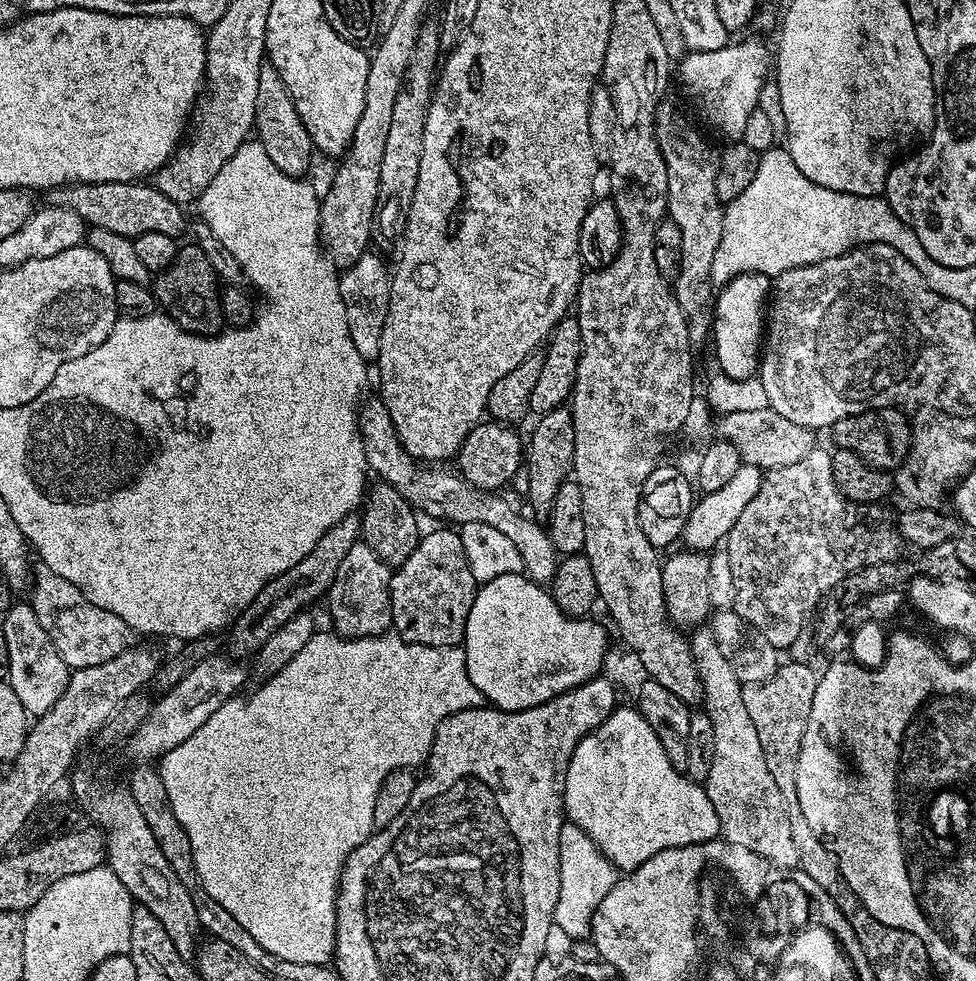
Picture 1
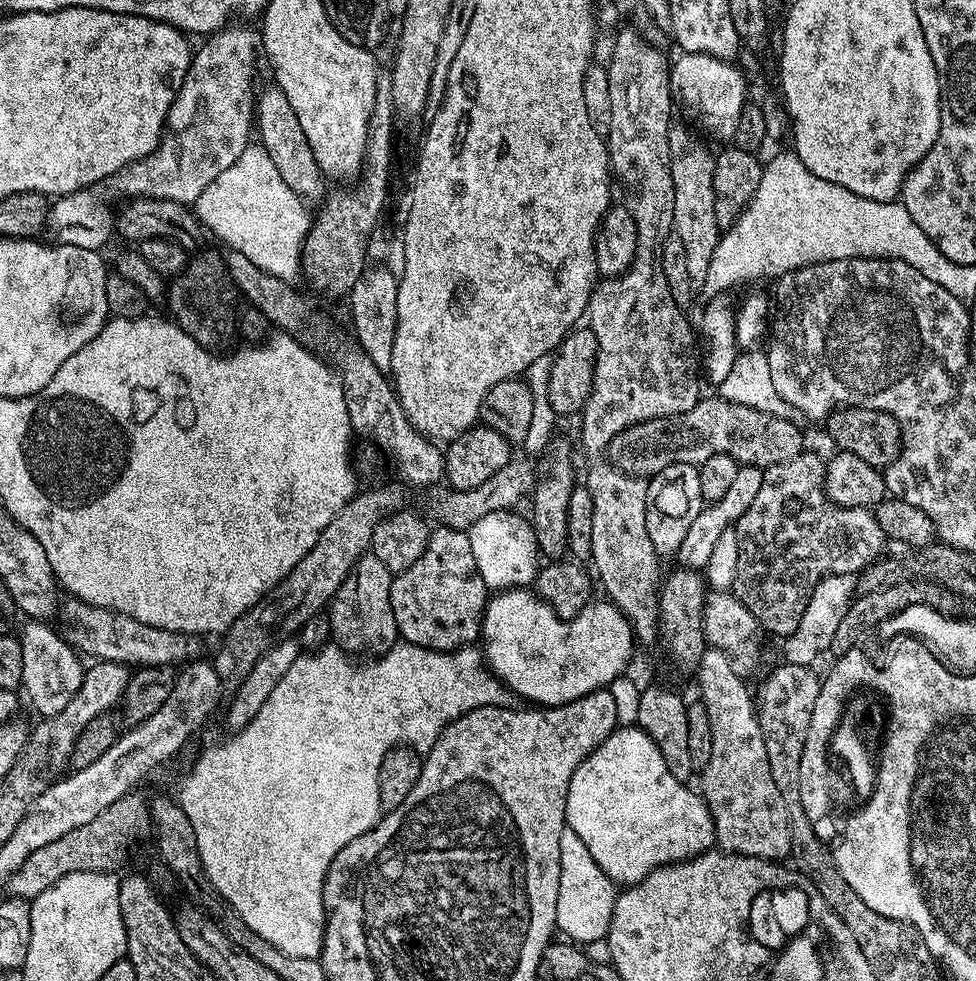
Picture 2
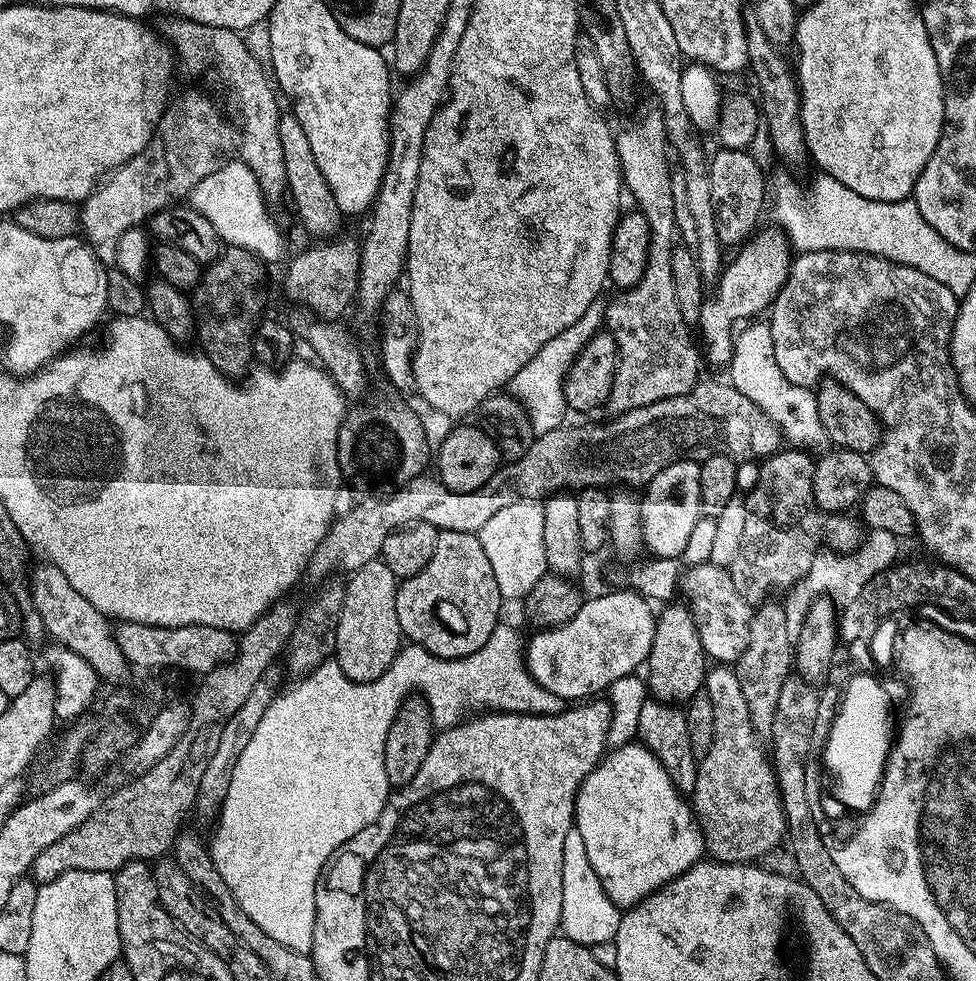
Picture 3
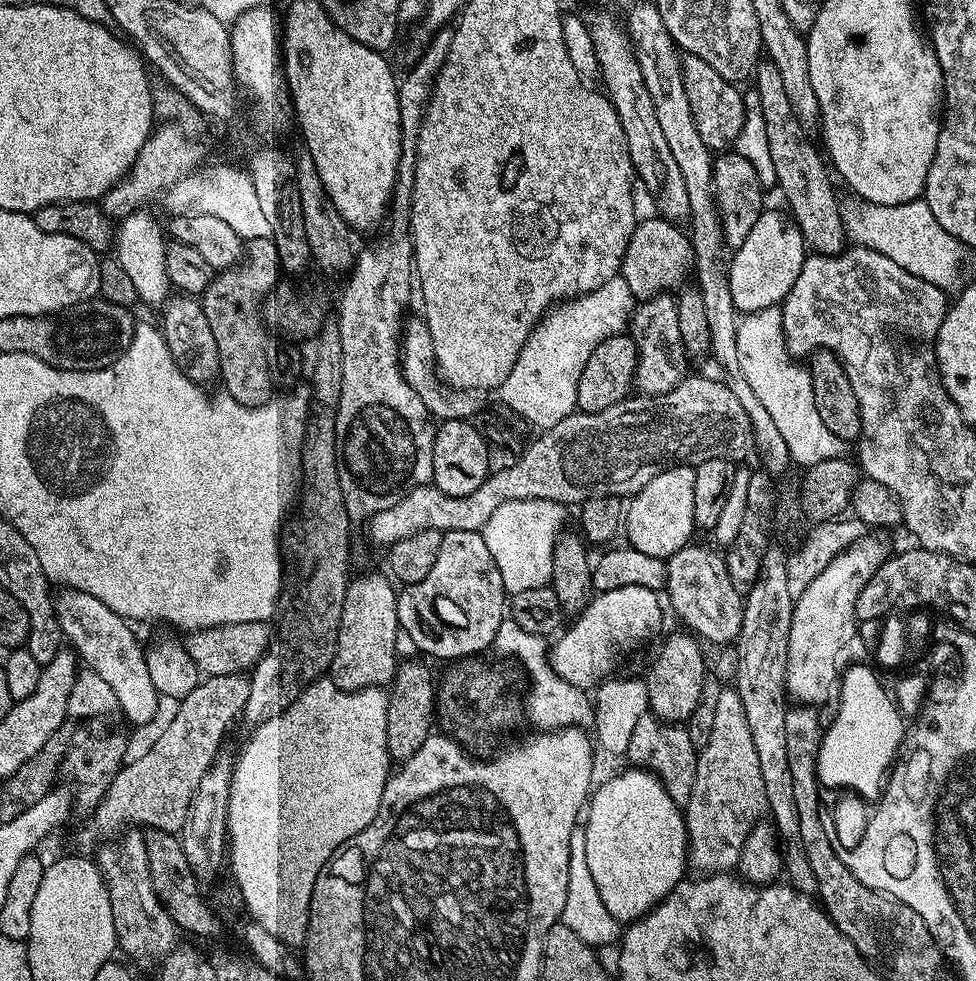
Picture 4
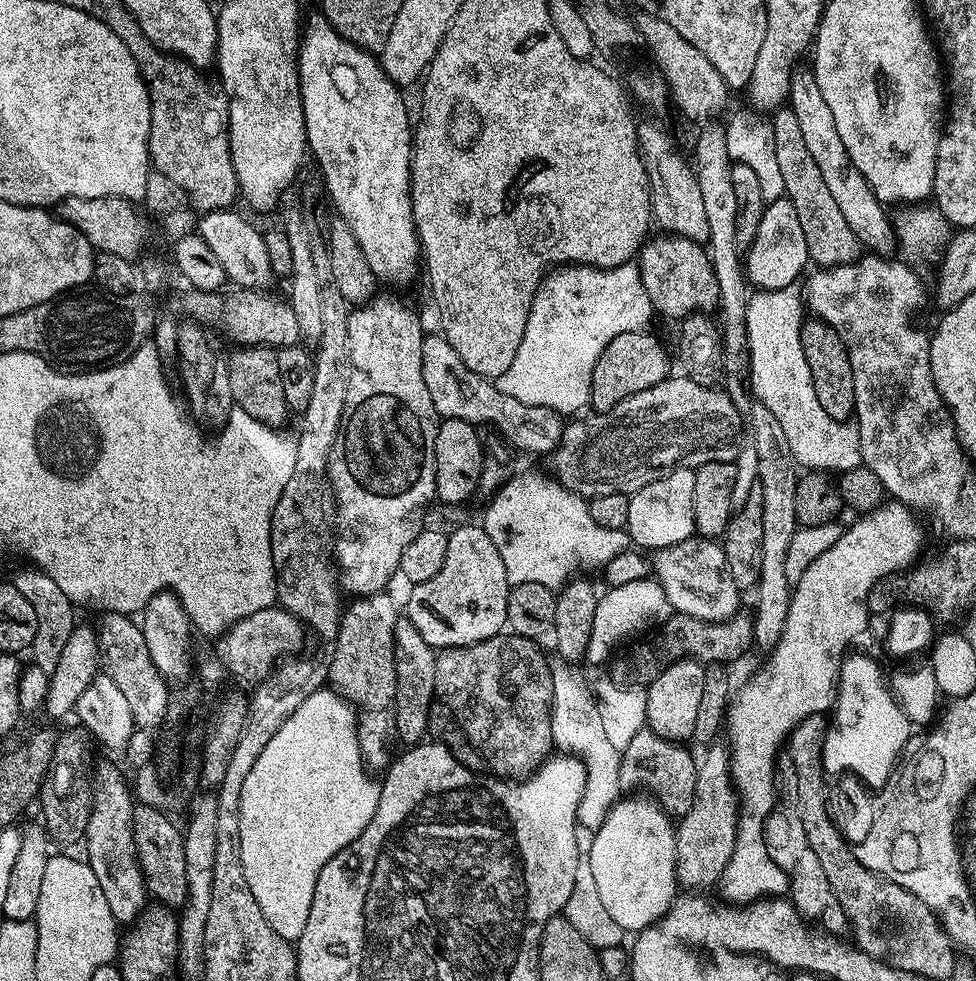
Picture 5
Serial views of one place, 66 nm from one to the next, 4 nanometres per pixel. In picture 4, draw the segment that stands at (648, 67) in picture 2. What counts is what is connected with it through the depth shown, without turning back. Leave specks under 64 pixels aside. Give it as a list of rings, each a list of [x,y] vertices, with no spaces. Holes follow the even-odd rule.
[[[657,294],[644,299],[632,309],[630,335],[636,344],[635,387],[643,395],[657,396],[666,394],[678,386],[689,375],[690,357],[682,346],[682,334],[678,327],[678,306],[676,296]]]

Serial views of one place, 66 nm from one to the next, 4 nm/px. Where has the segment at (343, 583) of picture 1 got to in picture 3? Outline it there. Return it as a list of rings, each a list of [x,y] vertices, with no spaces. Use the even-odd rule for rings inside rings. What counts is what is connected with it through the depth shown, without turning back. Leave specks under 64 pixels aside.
[[[377,558],[366,562],[347,577],[344,584],[342,610],[338,614],[336,631],[336,665],[354,682],[370,682],[382,674],[394,662],[402,647],[402,633],[396,609],[398,577],[390,566]]]

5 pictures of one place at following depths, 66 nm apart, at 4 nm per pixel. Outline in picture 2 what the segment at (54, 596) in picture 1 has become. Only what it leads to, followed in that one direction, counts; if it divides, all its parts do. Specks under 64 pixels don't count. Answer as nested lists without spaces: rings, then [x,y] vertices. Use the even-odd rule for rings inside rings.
[[[68,598],[68,601],[63,601],[62,604],[62,616],[64,612],[64,628],[62,627],[62,635],[65,640],[68,641],[69,644],[76,650],[77,653],[83,654],[85,657],[93,656],[91,659],[93,661],[99,662],[101,660],[109,660],[110,662],[114,662],[115,664],[126,664],[129,666],[139,666],[141,668],[149,668],[150,666],[166,666],[167,664],[171,664],[173,666],[184,666],[189,663],[190,658],[196,658],[196,656],[200,652],[200,640],[195,636],[188,636],[185,632],[175,632],[174,630],[162,630],[158,626],[146,626],[142,622],[138,622],[138,618],[130,618],[126,614],[122,614],[121,612],[111,612],[109,608],[95,608],[92,604],[87,604],[85,600],[77,600],[75,598]]]

